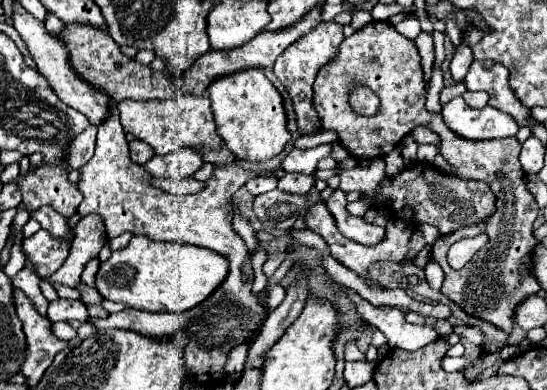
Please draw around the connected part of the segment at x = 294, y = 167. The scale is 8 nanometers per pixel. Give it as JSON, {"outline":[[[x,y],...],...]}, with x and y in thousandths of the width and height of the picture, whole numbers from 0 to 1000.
{"outline":[[[592,369],[592,374],[581,374],[581,379],[570,379],[570,385],[545,385],[537,379],[523,410],[516,415],[516,426],[505,436],[505,441],[483,441],[483,446],[497,446],[497,451],[512,451],[516,441],[527,446],[527,441],[548,441],[548,446],[567,446],[578,436],[578,421],[585,405],[596,405],[603,400],[603,369]]]}

